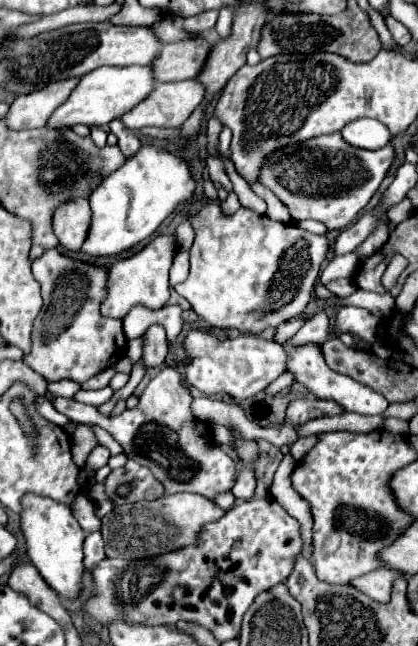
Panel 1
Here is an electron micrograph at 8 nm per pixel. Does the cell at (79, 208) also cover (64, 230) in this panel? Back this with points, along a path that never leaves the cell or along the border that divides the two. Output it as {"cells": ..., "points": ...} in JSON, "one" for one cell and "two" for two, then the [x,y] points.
{"cells":"one","points":[[73,220]]}

